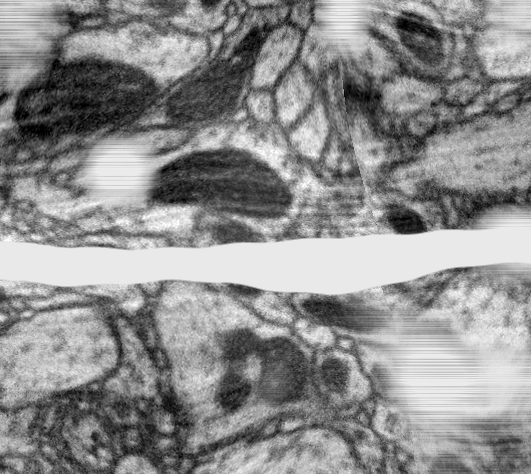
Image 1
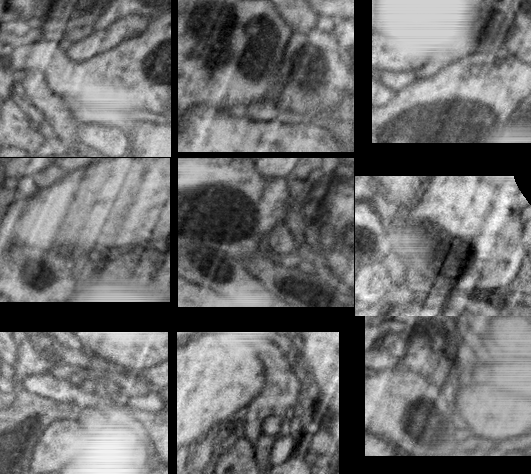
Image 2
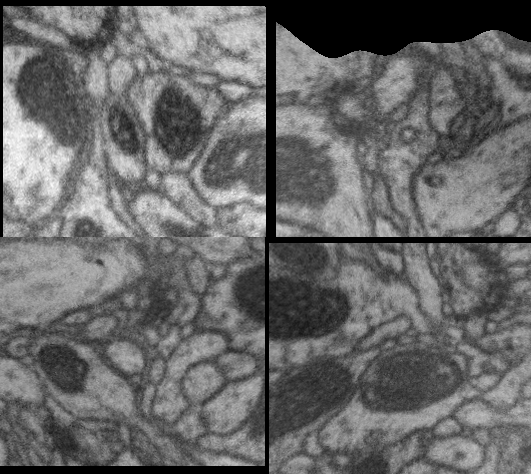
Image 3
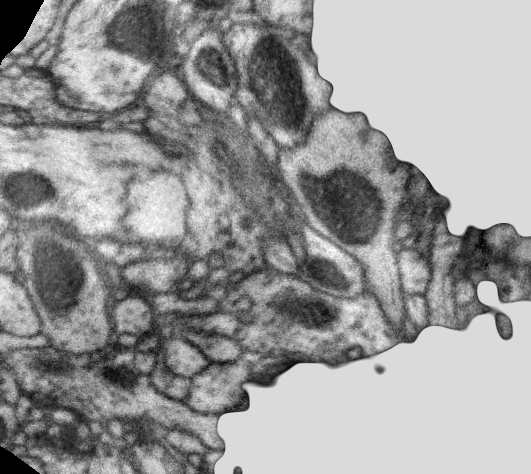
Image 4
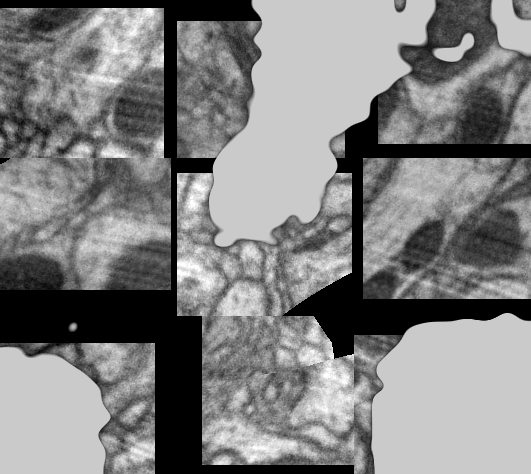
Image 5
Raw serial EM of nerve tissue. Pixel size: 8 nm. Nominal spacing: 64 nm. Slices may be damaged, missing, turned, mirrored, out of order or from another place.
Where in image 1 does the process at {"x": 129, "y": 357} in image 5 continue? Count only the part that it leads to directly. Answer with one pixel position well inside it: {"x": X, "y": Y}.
{"x": 281, "y": 47}

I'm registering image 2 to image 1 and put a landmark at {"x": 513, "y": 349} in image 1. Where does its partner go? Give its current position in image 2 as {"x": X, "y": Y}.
{"x": 502, "y": 234}

